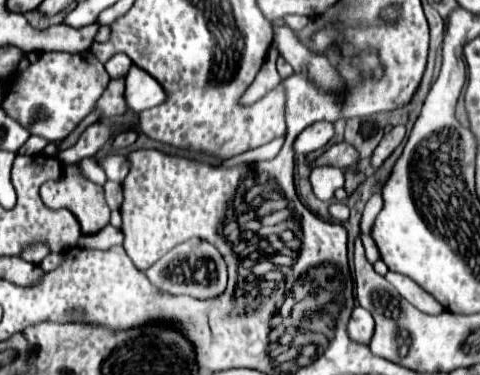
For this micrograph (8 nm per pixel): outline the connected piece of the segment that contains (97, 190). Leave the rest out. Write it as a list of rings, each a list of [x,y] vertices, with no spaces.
[[[79,162],[63,166],[61,180],[45,182],[41,186],[41,198],[49,208],[69,208],[77,216],[83,234],[99,232],[103,226],[107,226],[110,222],[111,211],[106,204],[105,196],[101,196],[101,186],[93,184],[91,180],[87,180],[83,176]]]

